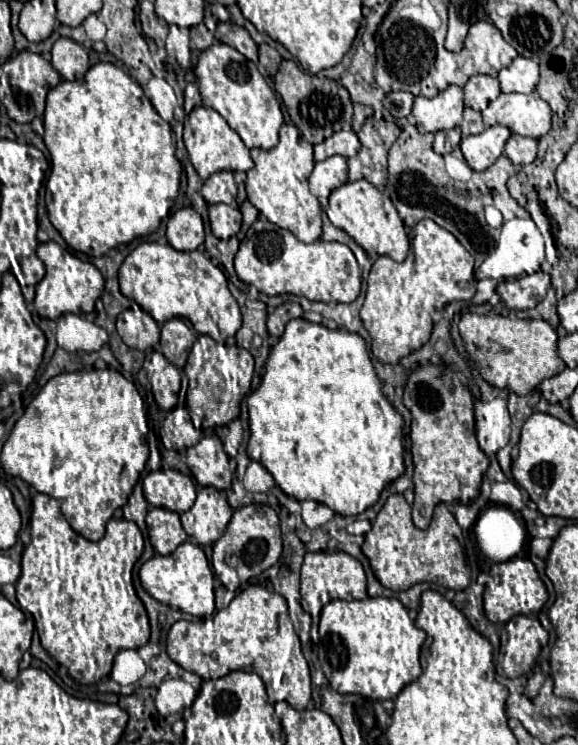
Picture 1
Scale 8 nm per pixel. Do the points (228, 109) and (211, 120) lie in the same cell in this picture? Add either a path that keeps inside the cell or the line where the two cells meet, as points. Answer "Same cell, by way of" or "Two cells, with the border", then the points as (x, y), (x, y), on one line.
Two cells, with the border (203, 106), (215, 109), (229, 123), (229, 127), (239, 133), (239, 137), (241, 137), (243, 143), (250, 150)

